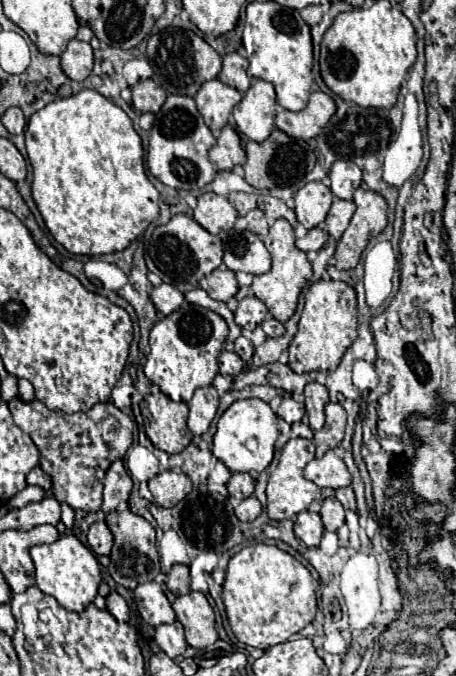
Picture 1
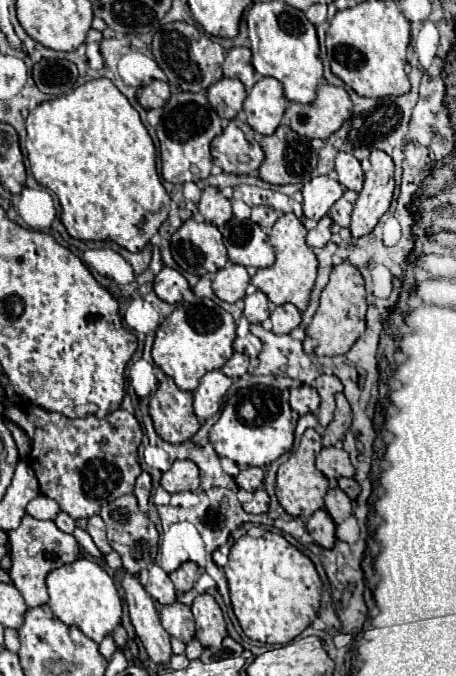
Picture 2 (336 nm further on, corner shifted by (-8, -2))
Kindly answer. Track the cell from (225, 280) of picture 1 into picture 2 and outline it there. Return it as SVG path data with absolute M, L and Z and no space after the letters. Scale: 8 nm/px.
M226 263L212 279L214 293L228 303L236 303L238 299L244 299L246 287L250 283L250 277L242 265Z

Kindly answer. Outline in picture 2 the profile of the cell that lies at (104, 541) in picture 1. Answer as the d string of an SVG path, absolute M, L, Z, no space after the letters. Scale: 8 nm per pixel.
M94 515L94 517L88 519L88 527L86 527L86 531L90 533L90 537L94 539L96 547L98 547L104 555L108 555L108 553L112 551L108 539L106 539L106 527L104 527L104 521L102 521L100 515Z

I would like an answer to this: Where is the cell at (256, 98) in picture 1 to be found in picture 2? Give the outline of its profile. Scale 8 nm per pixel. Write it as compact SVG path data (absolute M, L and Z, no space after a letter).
M262 77L244 101L248 125L260 135L272 135L282 121L286 97L282 85L274 77Z

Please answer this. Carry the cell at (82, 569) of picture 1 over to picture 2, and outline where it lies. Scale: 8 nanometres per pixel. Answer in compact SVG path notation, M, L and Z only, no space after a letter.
M78 559L72 565L62 565L46 577L50 593L50 609L64 623L78 627L86 637L100 643L106 635L112 635L122 619L122 601L110 579L110 575L90 559Z

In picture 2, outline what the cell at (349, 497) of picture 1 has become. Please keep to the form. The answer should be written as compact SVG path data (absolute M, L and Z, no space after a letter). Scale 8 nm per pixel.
M340 477L340 479L338 479L338 485L340 485L340 489L342 489L350 499L356 499L358 493L360 493L360 485L358 485L354 479Z

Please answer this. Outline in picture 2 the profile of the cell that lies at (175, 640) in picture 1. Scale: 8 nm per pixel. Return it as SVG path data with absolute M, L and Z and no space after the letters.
M172 603L172 605L164 605L160 609L160 621L162 627L176 639L188 643L194 637L194 617L188 605L184 603Z

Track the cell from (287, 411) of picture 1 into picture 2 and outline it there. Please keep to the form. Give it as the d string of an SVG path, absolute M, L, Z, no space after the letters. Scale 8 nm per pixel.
M308 385L292 387L290 389L290 405L294 411L298 411L298 415L316 413L316 409L320 405L320 397L318 397L316 389L312 389Z

